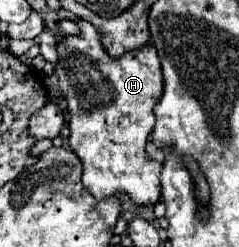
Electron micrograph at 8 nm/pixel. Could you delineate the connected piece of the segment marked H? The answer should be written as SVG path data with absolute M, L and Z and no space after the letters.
M79 19L77 21L81 35L67 37L61 45L57 45L61 61L55 67L55 75L59 77L59 87L67 95L67 111L71 115L69 121L69 147L79 155L83 163L83 185L91 191L91 195L101 201L111 195L127 195L135 205L155 205L161 201L161 163L153 161L145 153L145 143L155 127L153 107L163 95L163 73L161 61L153 47L141 47L137 51L127 51L121 59L113 59L101 45L99 33L93 25Z

